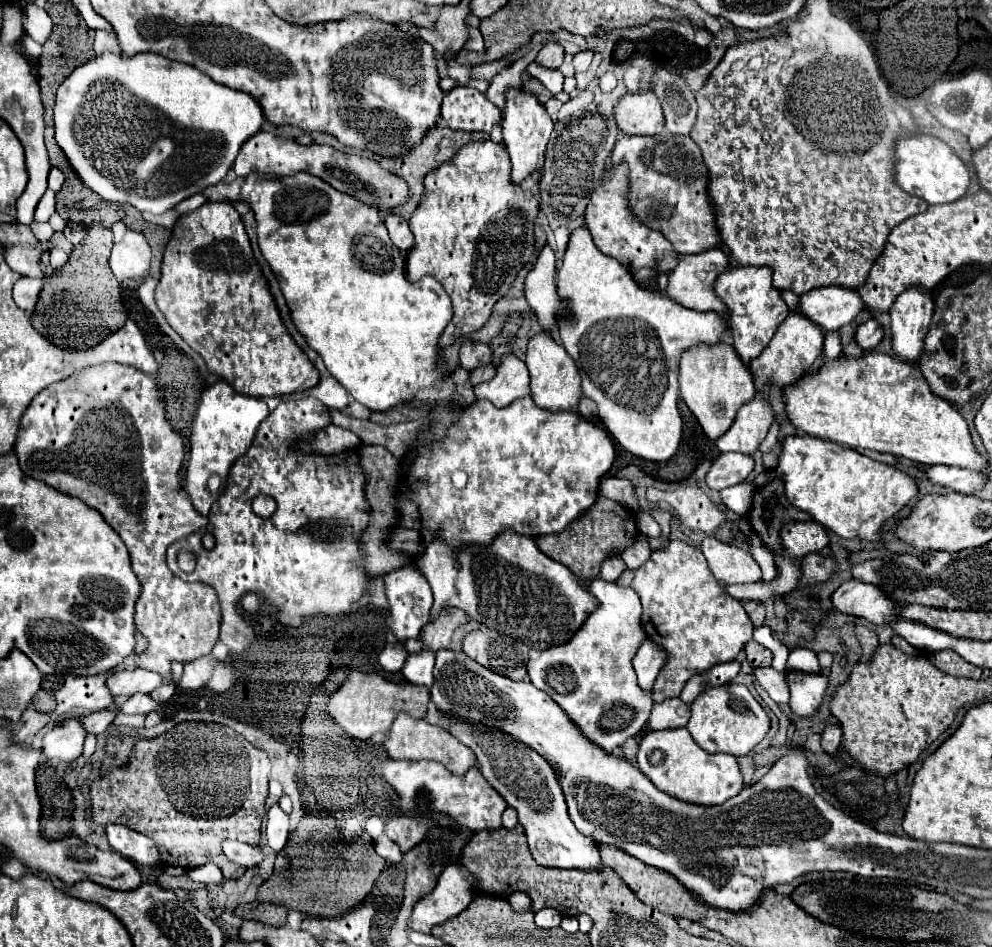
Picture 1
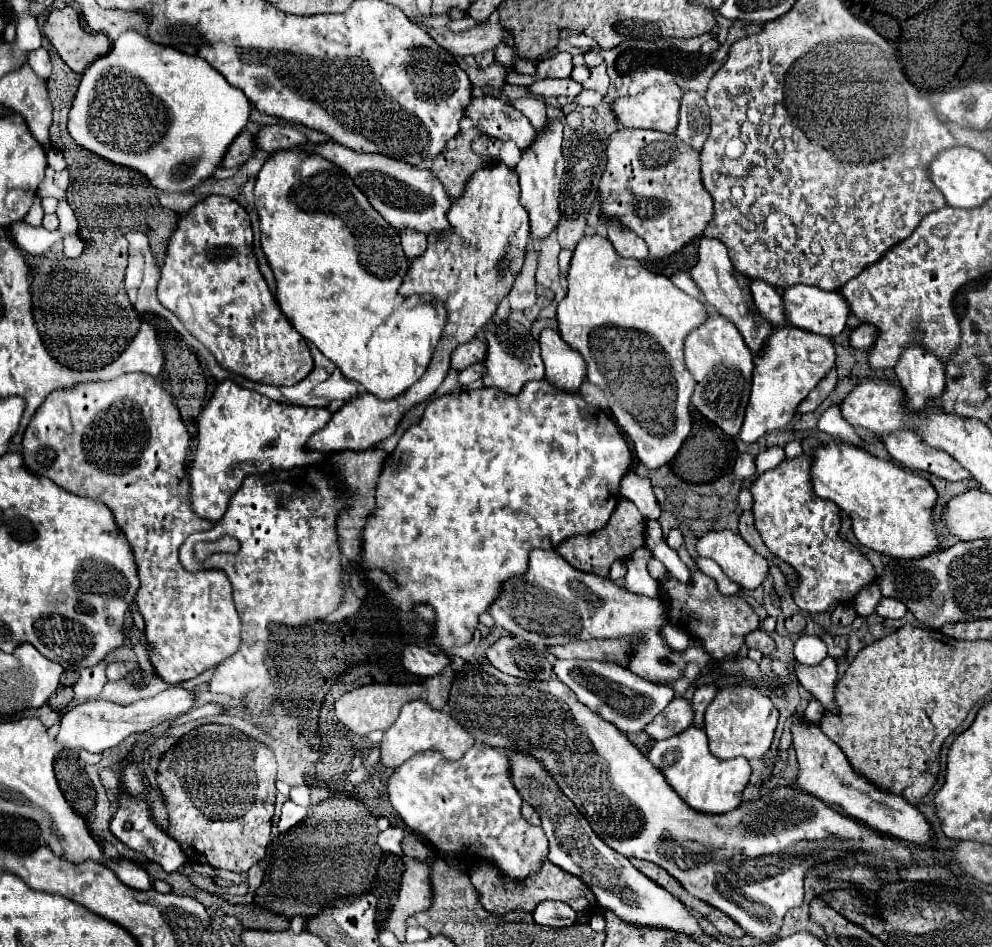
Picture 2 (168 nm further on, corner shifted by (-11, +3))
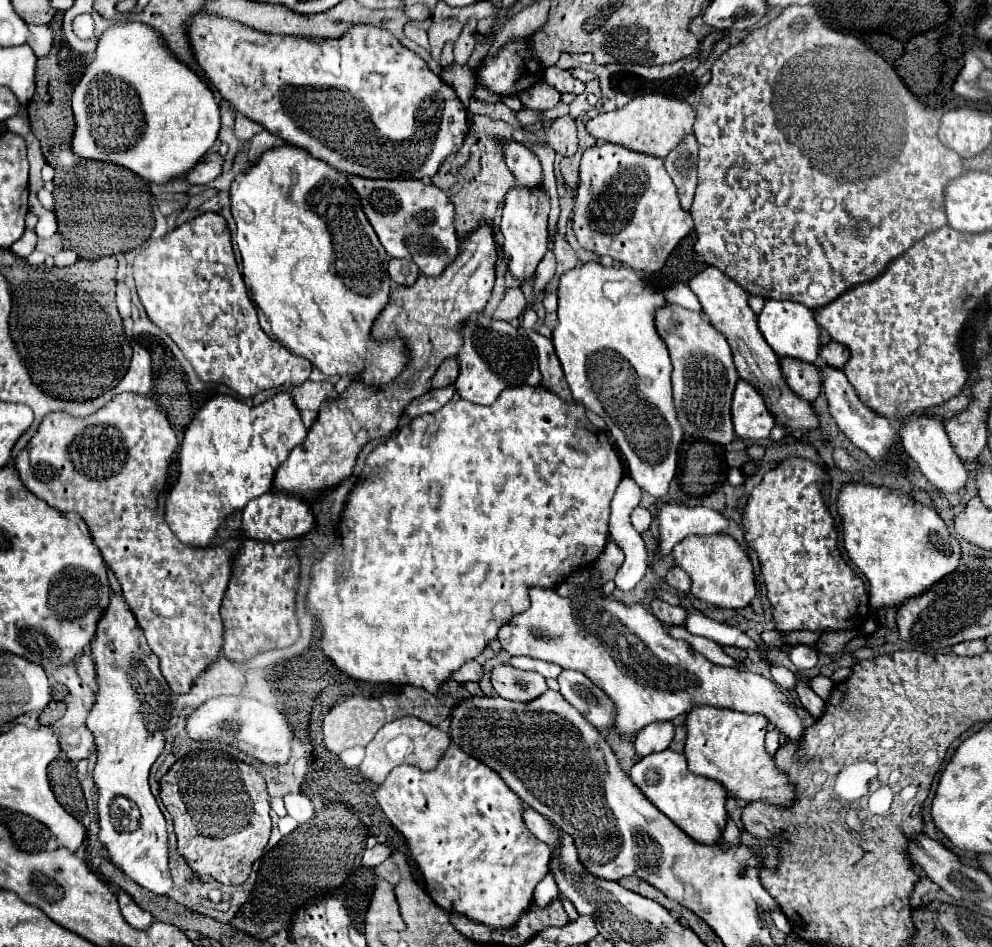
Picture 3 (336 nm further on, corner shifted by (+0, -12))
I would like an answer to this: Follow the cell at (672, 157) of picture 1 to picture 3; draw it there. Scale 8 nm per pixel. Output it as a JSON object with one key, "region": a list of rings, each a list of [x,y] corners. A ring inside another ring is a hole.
{"region":[[[597,143],[583,153],[579,167],[579,187],[573,209],[573,231],[579,245],[597,255],[611,255],[615,261],[643,271],[659,271],[669,253],[693,229],[693,219],[679,205],[675,183],[663,167],[663,159],[637,153],[613,143]]]}

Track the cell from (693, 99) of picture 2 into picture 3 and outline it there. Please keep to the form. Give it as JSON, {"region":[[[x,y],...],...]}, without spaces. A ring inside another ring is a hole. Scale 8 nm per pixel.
{"region":[[[693,135],[685,137],[679,147],[667,155],[665,169],[677,187],[683,211],[689,211],[697,187],[697,141]]]}

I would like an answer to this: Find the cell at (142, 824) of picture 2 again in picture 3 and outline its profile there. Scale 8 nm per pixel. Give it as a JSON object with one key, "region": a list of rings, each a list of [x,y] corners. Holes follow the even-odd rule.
{"region":[[[111,593],[109,605],[101,613],[97,623],[97,633],[91,643],[91,653],[95,657],[97,671],[97,691],[95,703],[87,717],[87,729],[95,737],[97,747],[97,765],[93,769],[93,781],[99,793],[97,801],[97,817],[99,817],[99,841],[109,851],[111,863],[117,865],[127,877],[131,877],[137,885],[149,889],[151,893],[169,893],[173,887],[169,875],[169,841],[167,841],[167,821],[159,811],[159,805],[149,787],[149,769],[165,747],[163,729],[169,725],[173,717],[171,707],[171,691],[165,683],[165,677],[159,671],[157,655],[153,655],[151,647],[145,643],[145,635],[141,627],[137,627],[137,619],[123,595]]]}

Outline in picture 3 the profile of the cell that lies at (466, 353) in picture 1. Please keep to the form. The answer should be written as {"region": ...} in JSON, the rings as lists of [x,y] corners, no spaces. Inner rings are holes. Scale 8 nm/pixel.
{"region":[[[445,359],[445,361],[437,367],[437,371],[435,371],[435,375],[433,375],[433,379],[431,379],[431,387],[433,387],[433,389],[449,387],[449,385],[455,383],[457,375],[459,375],[459,363],[457,363],[457,359]]]}

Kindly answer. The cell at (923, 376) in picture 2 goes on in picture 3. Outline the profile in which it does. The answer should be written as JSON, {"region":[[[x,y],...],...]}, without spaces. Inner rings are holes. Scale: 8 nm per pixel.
{"region":[[[927,415],[909,417],[909,419],[903,419],[901,423],[903,425],[899,427],[899,433],[901,433],[899,437],[903,441],[903,449],[915,461],[915,465],[921,469],[921,473],[929,479],[929,483],[943,493],[963,491],[963,487],[969,479],[969,471],[957,457],[957,453],[953,451],[953,445],[945,433],[943,423],[937,417],[927,417]]]}

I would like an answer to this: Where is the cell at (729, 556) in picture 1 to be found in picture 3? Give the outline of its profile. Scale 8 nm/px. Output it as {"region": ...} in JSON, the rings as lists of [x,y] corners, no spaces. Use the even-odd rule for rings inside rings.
{"region":[[[691,535],[677,543],[671,555],[675,559],[675,565],[691,577],[689,593],[693,597],[727,609],[743,609],[753,601],[757,593],[753,563],[747,551],[731,535]]]}

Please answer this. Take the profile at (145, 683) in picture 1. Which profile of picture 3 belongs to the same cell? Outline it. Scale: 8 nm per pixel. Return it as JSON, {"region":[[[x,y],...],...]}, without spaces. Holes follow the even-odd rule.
{"region":[[[85,651],[85,653],[79,655],[77,659],[73,659],[73,667],[77,669],[79,677],[81,677],[87,685],[93,685],[93,683],[95,683],[95,669],[93,669],[93,659],[91,659],[89,651]]]}

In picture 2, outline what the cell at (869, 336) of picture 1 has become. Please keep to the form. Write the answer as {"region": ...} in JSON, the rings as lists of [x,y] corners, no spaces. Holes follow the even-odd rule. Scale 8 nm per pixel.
{"region":[[[860,324],[856,330],[852,330],[850,334],[850,346],[852,348],[862,348],[862,350],[870,350],[876,342],[878,336],[878,328],[872,324]]]}

